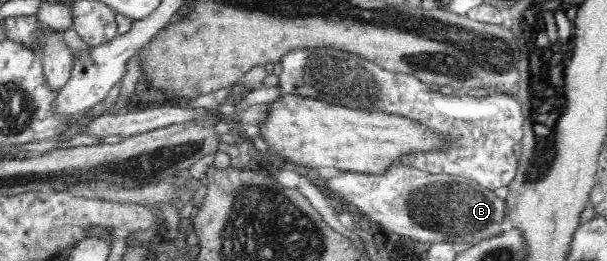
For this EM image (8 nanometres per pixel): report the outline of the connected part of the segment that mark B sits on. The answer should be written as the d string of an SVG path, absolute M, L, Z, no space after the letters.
M409 165L393 166L387 174L350 173L343 171L338 176L327 179L327 188L347 204L357 207L361 214L367 216L375 227L412 238L417 242L455 244L465 242L476 245L479 242L503 234L503 220L505 220L505 202L495 195L494 191L483 188L470 178L451 176L451 174L429 174Z

